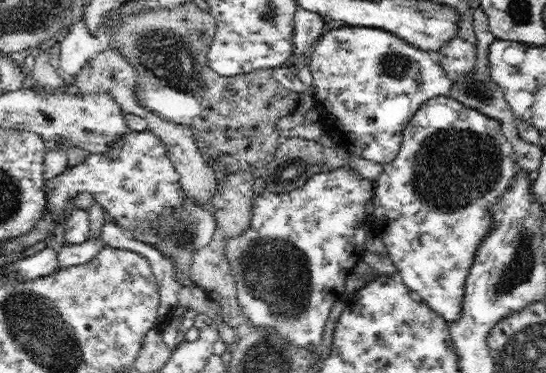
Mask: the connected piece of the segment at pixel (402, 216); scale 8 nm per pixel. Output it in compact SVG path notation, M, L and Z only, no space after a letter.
M442 95L426 100L416 111L416 114L408 121L403 130L403 141L398 152L398 156L392 162L383 164L383 170L380 176L374 181L374 192L372 201L374 203L374 213L371 217L371 225L377 230L377 233L383 240L386 249L388 249L389 258L397 268L397 273L403 283L417 296L419 300L424 301L428 306L449 323L460 318L460 313L465 295L465 282L470 272L477 249L484 236L492 231L493 219L491 210L498 200L510 189L513 184L514 176L518 168L517 161L513 157L512 143L502 133L498 121L482 114L482 112L468 108L462 102L450 95Z

